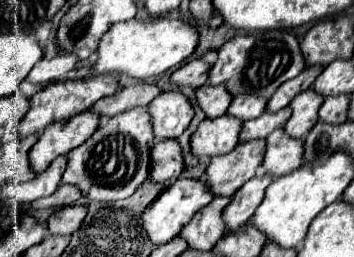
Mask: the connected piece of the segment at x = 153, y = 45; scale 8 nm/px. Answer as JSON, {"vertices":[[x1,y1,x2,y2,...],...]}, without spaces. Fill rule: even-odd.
{"vertices":[[130,19,122,21,110,31,104,33,104,37,98,43,96,49,96,61,92,65,92,75,104,75,104,73,116,73,116,75,128,75,134,79,150,79,156,77,184,59,188,59,198,43,198,33,190,23,178,21,178,19,152,19,148,23]]}

